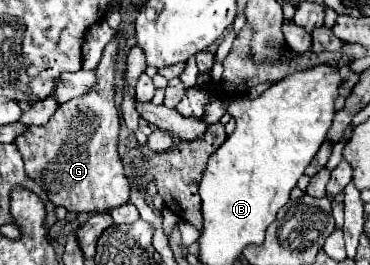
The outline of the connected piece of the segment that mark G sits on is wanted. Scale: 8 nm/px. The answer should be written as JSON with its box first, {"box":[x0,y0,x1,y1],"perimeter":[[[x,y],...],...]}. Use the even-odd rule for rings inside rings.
{"box":[16,36,130,212],"perimeter":[[[118,36],[104,48],[96,66],[96,88],[88,96],[74,98],[54,112],[44,126],[30,126],[24,136],[16,136],[16,148],[22,154],[28,178],[32,178],[48,194],[54,206],[64,206],[68,212],[106,212],[118,208],[130,198],[130,182],[118,156],[120,116],[114,104],[116,94],[116,56]]]}

